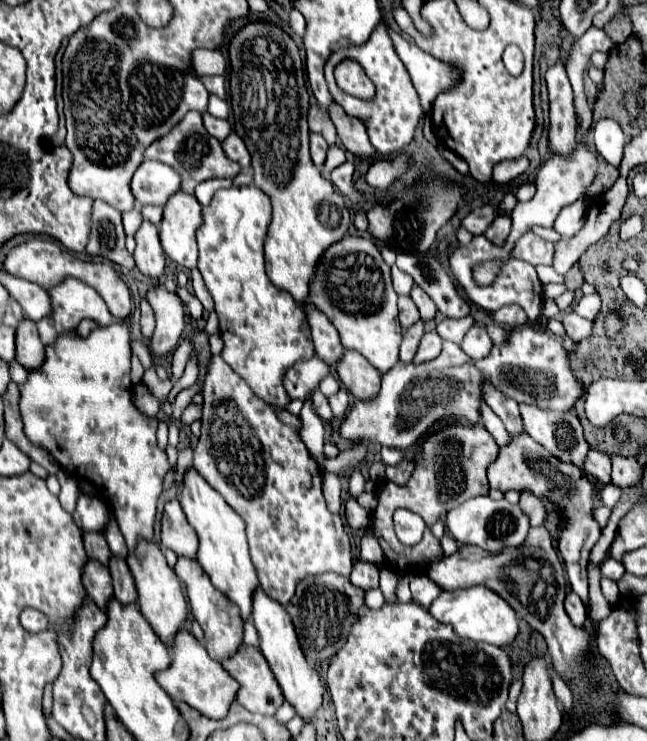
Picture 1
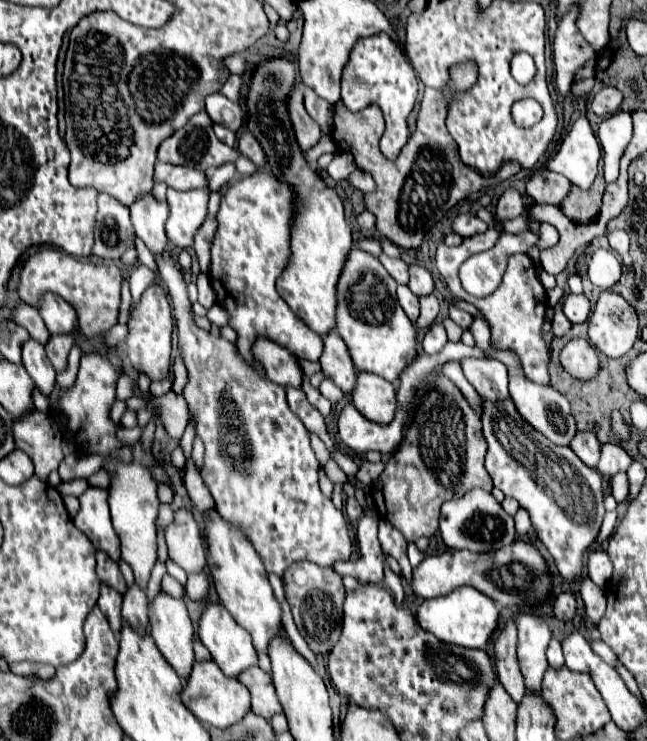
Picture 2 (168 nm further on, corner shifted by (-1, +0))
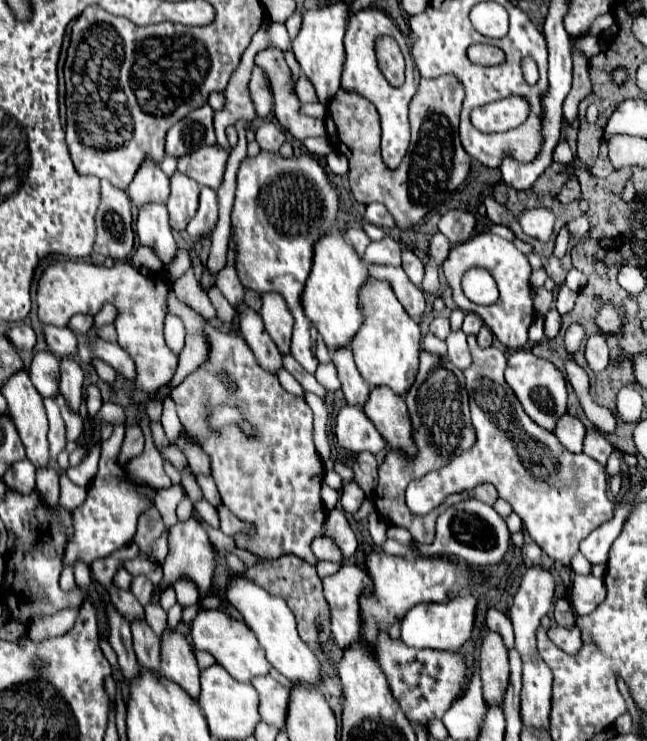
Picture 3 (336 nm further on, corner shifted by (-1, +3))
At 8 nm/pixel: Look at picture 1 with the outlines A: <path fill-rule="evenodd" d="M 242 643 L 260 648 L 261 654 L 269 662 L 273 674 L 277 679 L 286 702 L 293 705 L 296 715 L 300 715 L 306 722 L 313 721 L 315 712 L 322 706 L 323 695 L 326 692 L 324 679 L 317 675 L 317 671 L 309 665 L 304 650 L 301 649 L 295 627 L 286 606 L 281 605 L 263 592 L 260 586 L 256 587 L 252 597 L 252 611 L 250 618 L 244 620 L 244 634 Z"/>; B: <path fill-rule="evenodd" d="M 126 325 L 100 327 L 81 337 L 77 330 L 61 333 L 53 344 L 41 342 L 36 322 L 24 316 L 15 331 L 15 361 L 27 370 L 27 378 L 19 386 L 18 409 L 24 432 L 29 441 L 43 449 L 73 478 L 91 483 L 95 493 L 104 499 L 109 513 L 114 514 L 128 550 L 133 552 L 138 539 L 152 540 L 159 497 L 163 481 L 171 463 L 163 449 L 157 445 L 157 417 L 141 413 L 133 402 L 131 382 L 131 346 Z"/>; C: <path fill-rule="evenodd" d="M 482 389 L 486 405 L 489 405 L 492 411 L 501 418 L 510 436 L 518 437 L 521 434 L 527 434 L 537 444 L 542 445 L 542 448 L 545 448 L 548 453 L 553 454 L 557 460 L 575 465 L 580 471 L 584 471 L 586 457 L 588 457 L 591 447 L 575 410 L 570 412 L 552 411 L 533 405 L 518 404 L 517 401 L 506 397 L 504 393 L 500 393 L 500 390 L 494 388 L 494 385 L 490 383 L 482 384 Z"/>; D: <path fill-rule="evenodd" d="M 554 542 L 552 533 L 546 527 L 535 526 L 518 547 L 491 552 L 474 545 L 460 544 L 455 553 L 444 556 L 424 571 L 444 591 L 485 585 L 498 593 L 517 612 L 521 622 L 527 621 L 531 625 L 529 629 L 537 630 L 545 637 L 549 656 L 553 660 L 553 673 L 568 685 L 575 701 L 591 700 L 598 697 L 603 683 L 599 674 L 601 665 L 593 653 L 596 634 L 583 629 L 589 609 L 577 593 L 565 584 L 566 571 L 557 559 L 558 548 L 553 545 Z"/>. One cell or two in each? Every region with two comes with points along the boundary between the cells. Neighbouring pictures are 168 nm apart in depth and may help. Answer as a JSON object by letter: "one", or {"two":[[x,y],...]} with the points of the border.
{"A":{"two":[[251,617],[259,641],[258,646]]},"B":{"two":[[45,345],[43,347],[44,356],[41,364],[36,368],[28,369]]},"C":{"two":[[519,404],[518,409],[526,433]]},"D":{"two":[[567,588],[563,600],[564,610],[574,624],[582,627]]}}

